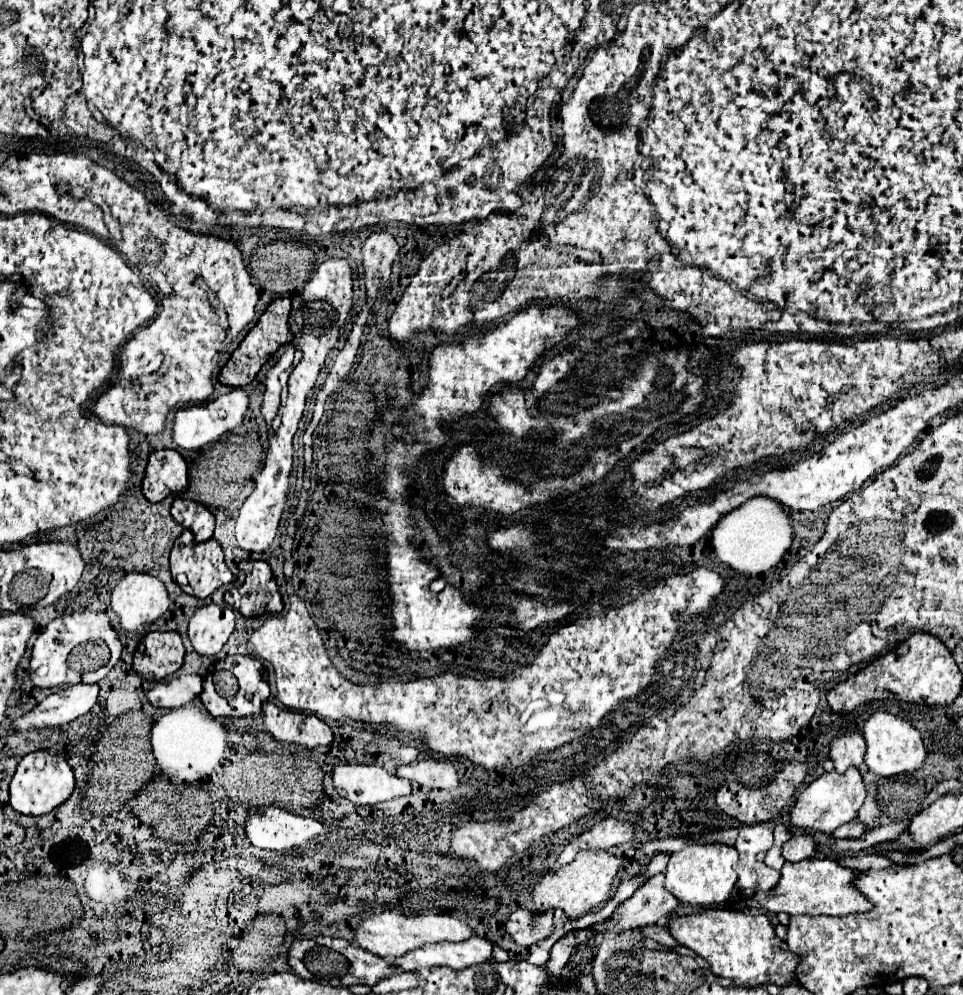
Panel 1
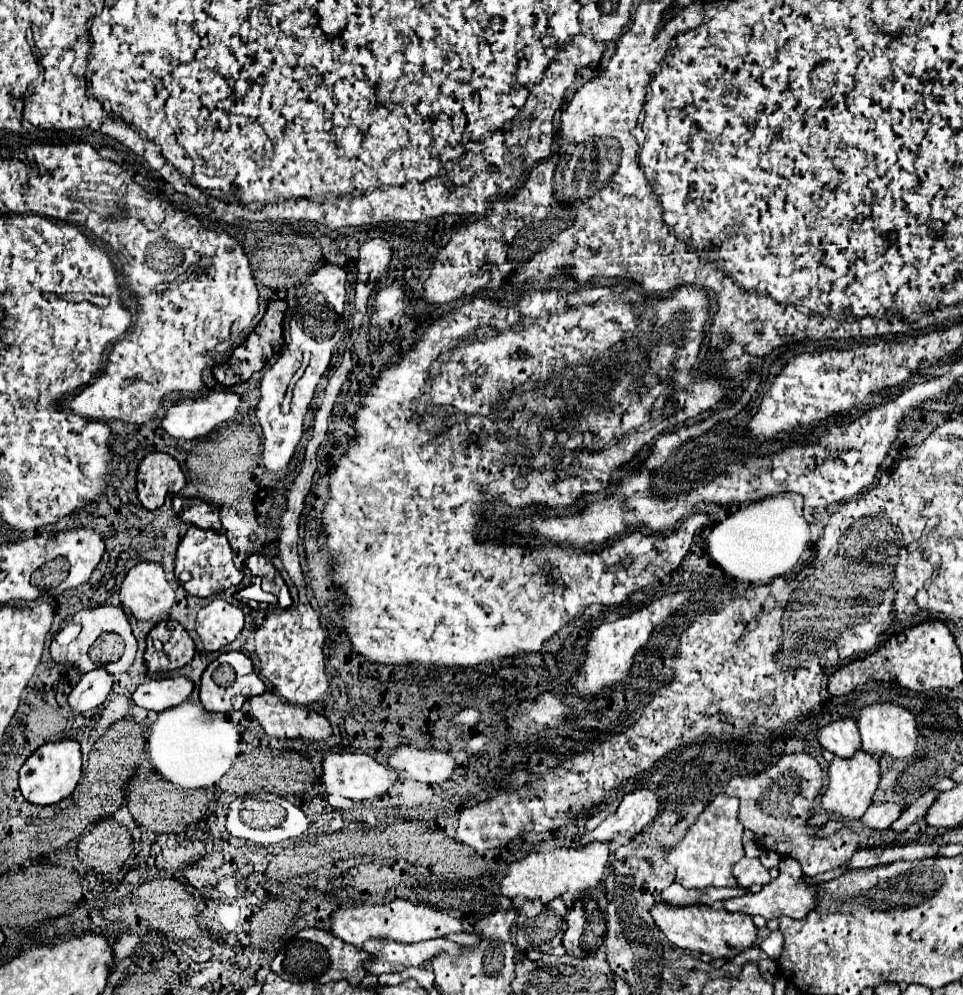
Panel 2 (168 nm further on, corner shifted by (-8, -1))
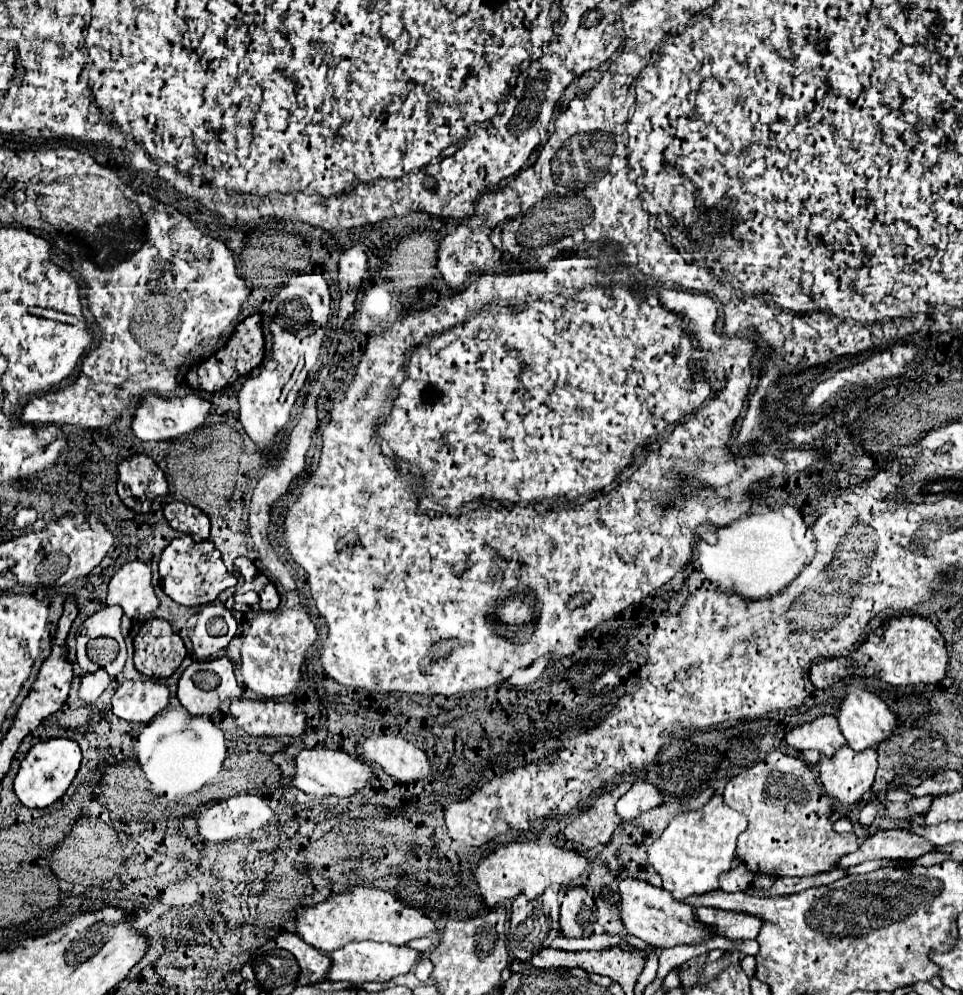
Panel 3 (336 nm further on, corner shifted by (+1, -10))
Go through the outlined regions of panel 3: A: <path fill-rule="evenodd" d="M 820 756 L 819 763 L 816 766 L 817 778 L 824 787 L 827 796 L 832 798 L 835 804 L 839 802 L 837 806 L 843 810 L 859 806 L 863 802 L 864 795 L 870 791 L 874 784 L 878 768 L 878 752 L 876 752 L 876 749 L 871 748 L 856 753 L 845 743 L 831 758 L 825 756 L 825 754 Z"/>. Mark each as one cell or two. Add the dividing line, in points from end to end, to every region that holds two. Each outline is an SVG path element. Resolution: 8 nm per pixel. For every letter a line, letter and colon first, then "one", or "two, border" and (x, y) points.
A: one

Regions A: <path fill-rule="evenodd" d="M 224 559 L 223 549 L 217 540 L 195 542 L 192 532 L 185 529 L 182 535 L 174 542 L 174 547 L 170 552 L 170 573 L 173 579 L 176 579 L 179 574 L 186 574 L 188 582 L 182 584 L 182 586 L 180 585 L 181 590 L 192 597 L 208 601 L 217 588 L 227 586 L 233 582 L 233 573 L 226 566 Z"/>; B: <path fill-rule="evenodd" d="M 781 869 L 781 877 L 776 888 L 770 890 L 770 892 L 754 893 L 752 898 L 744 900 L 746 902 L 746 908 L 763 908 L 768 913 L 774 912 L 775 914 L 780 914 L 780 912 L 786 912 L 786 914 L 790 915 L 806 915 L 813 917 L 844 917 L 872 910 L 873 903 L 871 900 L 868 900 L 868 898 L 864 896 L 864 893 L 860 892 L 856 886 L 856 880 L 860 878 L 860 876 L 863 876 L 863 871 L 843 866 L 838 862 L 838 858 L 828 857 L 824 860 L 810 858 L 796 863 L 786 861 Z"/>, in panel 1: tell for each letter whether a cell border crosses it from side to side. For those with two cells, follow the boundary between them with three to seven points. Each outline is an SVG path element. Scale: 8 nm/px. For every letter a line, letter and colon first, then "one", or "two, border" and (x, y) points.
A: one
B: one

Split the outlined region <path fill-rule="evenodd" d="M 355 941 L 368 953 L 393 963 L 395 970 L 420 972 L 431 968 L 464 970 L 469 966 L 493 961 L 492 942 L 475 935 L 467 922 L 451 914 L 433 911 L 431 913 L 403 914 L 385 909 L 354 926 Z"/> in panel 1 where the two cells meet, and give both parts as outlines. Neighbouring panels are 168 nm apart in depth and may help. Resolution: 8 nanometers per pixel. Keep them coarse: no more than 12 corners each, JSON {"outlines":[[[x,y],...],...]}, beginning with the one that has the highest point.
{"outlines":[[[391,909],[354,926],[387,963],[412,949],[475,935],[451,914]],[[492,942],[424,945],[393,960],[399,971],[464,970],[493,961]]]}

